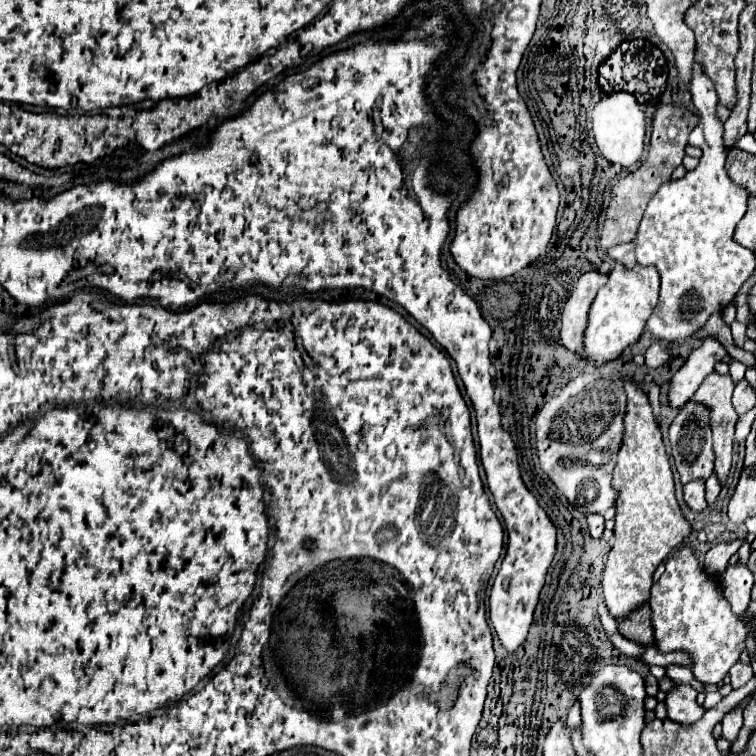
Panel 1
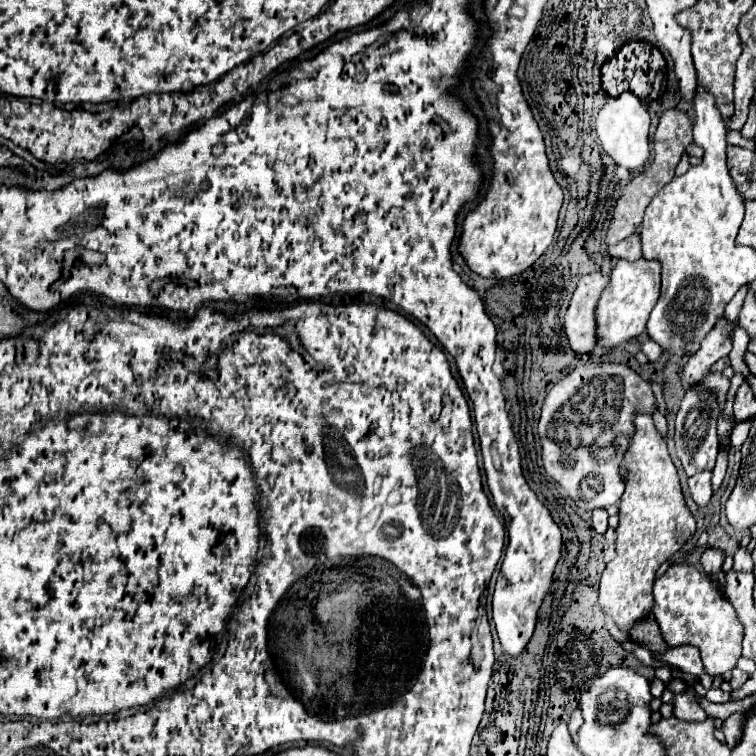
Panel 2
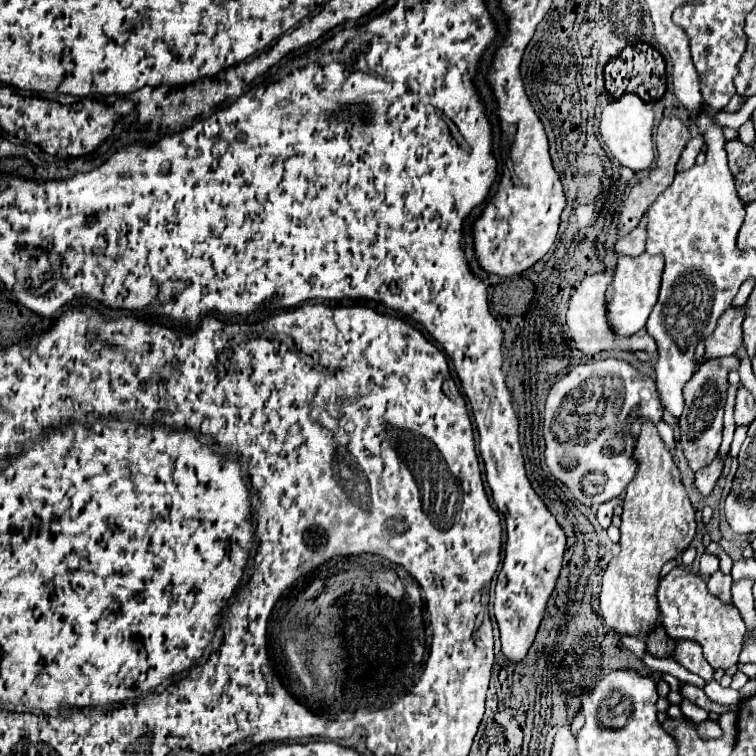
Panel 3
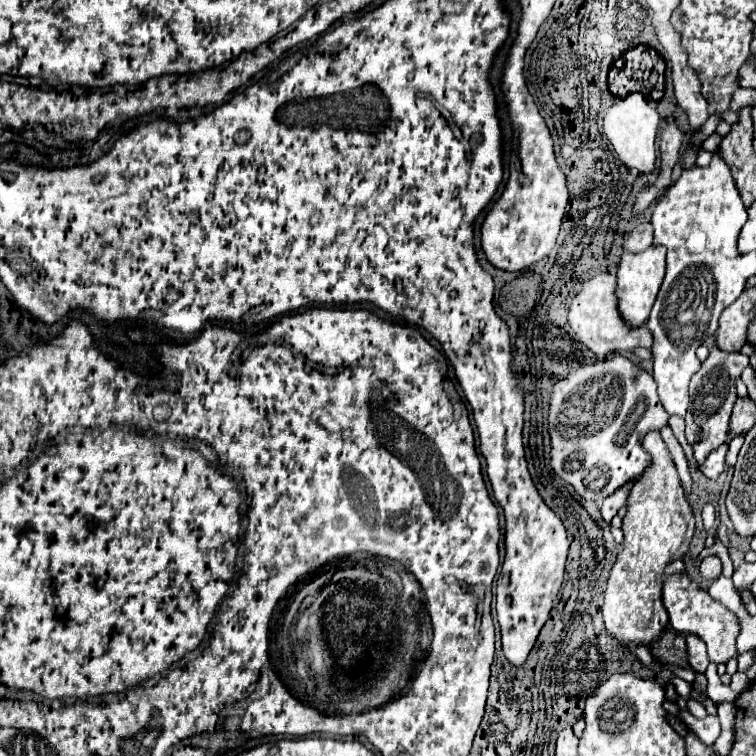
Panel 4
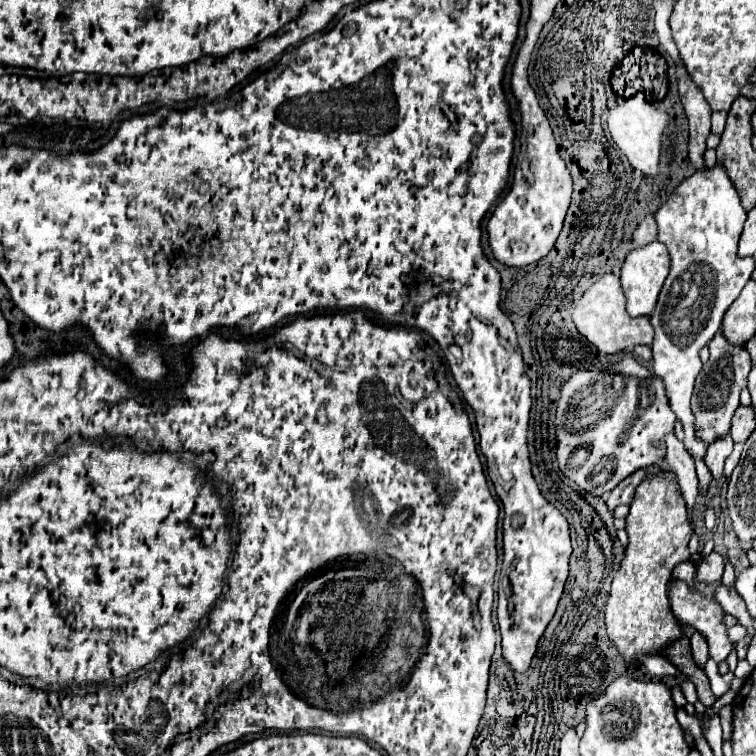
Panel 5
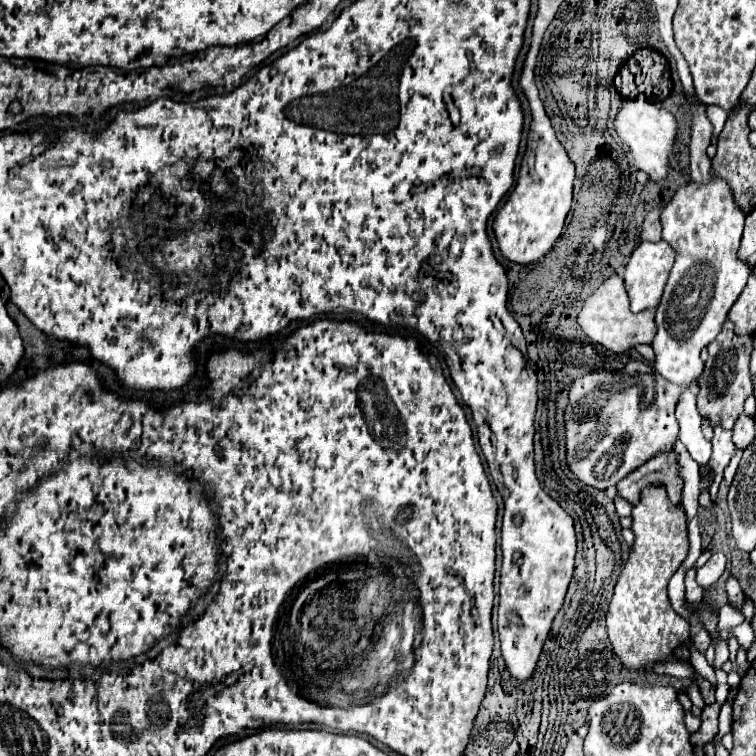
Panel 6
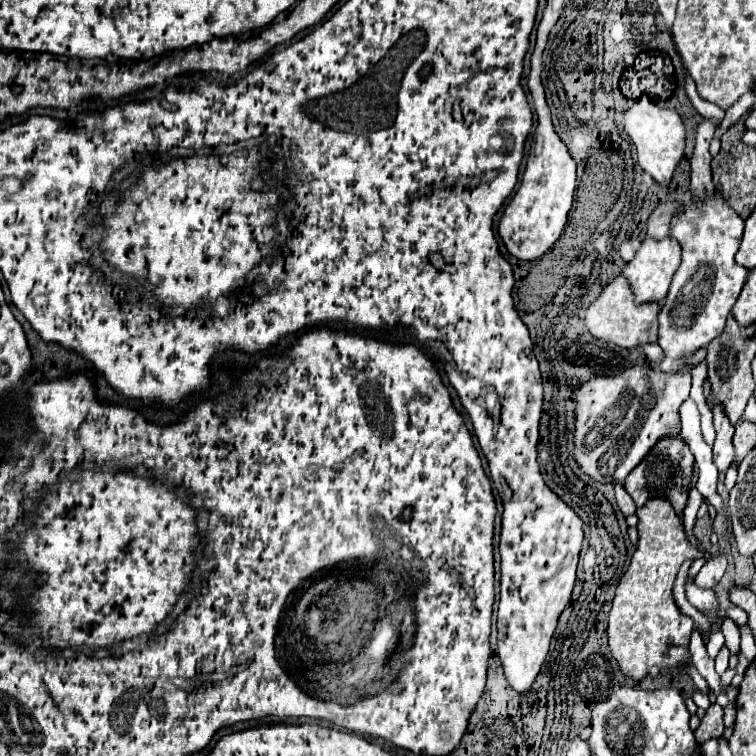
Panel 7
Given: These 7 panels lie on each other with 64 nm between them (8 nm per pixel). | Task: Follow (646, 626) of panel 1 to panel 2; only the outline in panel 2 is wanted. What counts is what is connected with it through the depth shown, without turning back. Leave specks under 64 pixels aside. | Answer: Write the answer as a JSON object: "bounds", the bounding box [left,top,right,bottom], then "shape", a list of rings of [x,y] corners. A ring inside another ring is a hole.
{"bounds":[630,616,670,654],"shape":[[[648,616],[644,622],[640,622],[638,626],[634,626],[630,630],[632,640],[636,640],[638,644],[646,646],[652,654],[664,654],[670,646],[666,644],[666,640],[660,634],[660,628],[656,624],[656,620],[652,620],[652,616]]]}

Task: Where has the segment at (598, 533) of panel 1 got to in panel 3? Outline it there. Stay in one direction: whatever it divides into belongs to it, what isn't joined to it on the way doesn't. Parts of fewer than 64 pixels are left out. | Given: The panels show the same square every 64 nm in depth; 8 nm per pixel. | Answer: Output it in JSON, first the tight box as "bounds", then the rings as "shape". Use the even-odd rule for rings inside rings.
{"bounds":[596,498,620,528],"shape":[[[612,498],[612,500],[608,500],[608,502],[604,502],[604,504],[598,506],[596,514],[598,514],[598,522],[600,522],[602,528],[608,528],[608,526],[610,526],[610,520],[612,520],[612,516],[614,516],[616,504],[620,504],[620,498]]]}

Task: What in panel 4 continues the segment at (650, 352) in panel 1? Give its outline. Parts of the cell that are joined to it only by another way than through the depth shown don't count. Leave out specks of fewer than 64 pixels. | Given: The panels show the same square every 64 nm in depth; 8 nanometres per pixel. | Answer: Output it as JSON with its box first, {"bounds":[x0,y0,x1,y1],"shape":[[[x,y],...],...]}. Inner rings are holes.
{"bounds":[568,274,652,356],"shape":[[[598,274],[584,282],[580,294],[574,298],[568,322],[580,342],[584,342],[596,356],[606,356],[612,352],[628,352],[638,346],[650,348],[652,346],[652,332],[646,326],[630,326],[620,310],[618,310],[618,296],[616,296],[616,276],[614,274]]]}

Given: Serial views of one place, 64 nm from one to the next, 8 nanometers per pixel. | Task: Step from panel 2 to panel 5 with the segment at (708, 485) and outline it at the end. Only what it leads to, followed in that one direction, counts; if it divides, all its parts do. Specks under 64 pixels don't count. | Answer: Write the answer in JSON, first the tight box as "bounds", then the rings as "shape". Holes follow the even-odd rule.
{"bounds":[704,434,734,482],"shape":[[[730,434],[714,440],[714,442],[712,442],[712,448],[708,448],[708,456],[704,458],[704,462],[706,462],[706,466],[710,468],[710,472],[712,472],[712,476],[714,476],[716,482],[722,478],[724,462],[726,462],[726,458],[732,454],[732,450],[734,450],[734,442],[732,442]]]}

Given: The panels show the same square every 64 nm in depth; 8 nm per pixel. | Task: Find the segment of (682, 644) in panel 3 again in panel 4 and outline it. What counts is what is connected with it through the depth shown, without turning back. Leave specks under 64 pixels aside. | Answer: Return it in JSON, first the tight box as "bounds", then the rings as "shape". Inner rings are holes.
{"bounds":[686,634,709,672],"shape":[[[693,634],[686,636],[688,650],[688,662],[696,672],[704,672],[709,665],[706,644],[699,637]]]}

